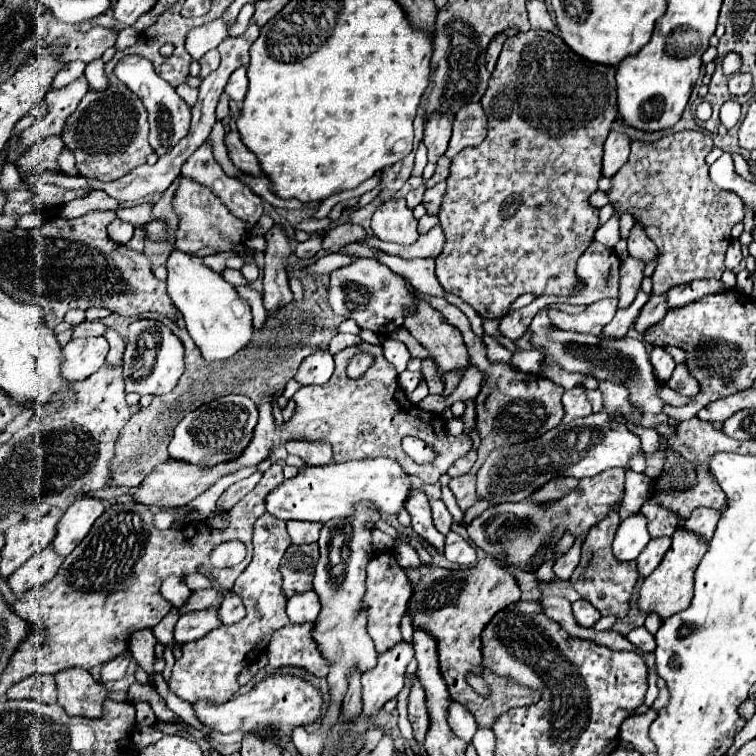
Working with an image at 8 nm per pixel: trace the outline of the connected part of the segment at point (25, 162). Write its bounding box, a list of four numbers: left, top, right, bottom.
[16,134,64,174]

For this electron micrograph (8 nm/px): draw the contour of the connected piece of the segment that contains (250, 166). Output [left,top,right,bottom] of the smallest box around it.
[226,130,266,176]

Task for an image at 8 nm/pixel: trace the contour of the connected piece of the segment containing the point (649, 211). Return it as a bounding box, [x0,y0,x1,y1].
[610,130,744,294]

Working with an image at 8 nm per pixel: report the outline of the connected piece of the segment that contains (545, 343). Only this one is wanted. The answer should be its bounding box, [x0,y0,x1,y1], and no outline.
[526,310,666,414]

